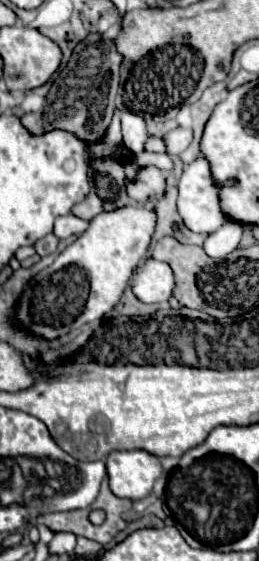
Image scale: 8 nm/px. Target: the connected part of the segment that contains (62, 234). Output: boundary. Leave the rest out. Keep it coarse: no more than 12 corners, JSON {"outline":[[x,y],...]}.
{"outline":[[76,215],[58,217],[54,235],[66,239],[82,235],[88,221]]}

